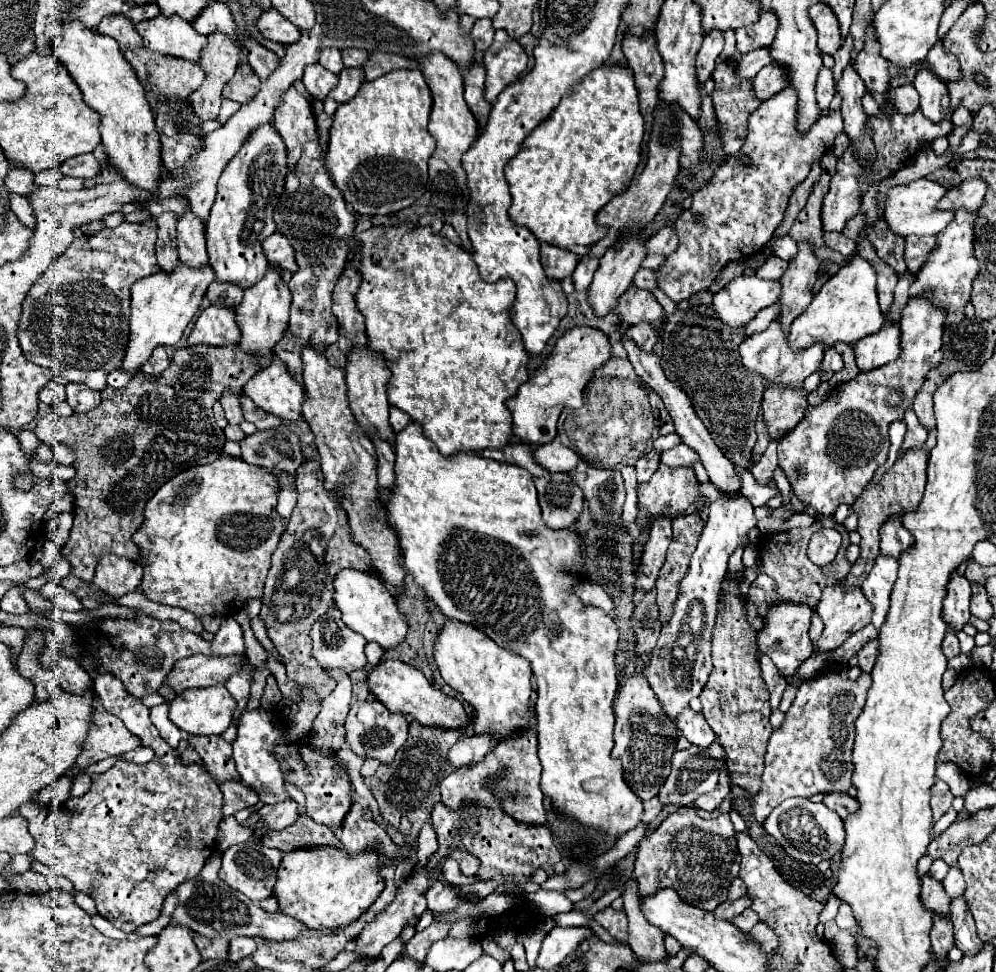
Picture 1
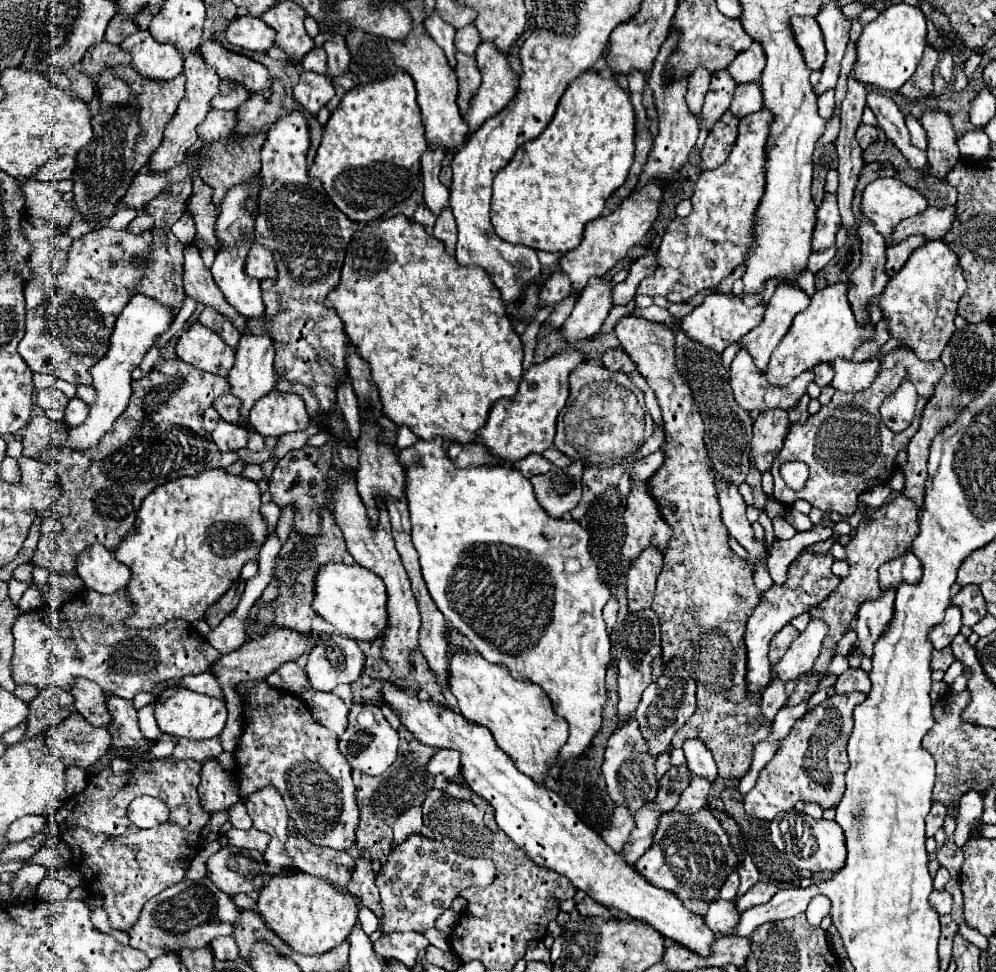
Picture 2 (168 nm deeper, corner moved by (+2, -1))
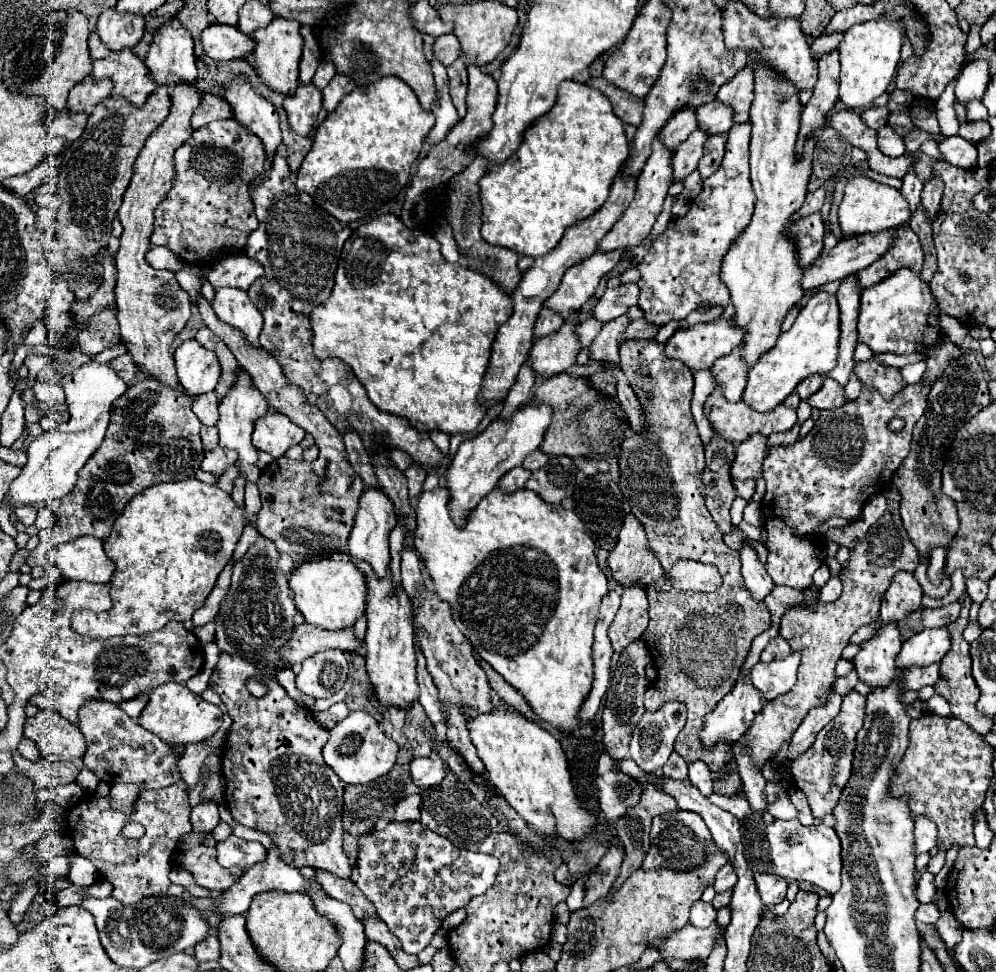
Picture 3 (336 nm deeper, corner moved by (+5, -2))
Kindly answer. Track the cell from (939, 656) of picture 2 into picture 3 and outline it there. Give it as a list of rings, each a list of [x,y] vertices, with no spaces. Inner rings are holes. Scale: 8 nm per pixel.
[[[931,663],[927,667],[911,667],[903,671],[903,689],[919,691],[925,685],[933,685],[939,679],[939,663]]]

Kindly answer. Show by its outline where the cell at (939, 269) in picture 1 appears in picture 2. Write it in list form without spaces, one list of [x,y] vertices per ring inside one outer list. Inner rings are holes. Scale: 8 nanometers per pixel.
[[[942,240],[926,242],[912,258],[890,278],[886,284],[878,308],[882,318],[888,322],[888,332],[906,344],[920,360],[938,360],[950,336],[956,332],[954,318],[958,298],[964,296],[966,282],[962,270],[958,270],[958,258]]]

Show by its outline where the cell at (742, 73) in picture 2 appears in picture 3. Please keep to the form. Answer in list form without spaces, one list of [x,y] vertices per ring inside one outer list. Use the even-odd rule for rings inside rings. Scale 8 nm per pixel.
[[[745,65],[735,79],[729,79],[717,93],[717,99],[735,109],[735,123],[749,121],[749,105],[753,101],[753,67]]]

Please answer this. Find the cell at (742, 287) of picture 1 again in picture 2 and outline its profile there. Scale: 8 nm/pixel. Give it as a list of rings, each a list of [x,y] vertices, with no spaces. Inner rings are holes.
[[[708,294],[700,306],[696,306],[688,316],[682,318],[680,328],[682,328],[682,332],[690,340],[700,342],[702,346],[706,346],[708,350],[712,350],[716,354],[722,354],[724,348],[728,348],[730,344],[738,342],[738,338],[746,336],[752,328],[756,328],[762,322],[764,310],[766,310],[764,304],[758,304],[754,308],[748,308],[734,294]]]

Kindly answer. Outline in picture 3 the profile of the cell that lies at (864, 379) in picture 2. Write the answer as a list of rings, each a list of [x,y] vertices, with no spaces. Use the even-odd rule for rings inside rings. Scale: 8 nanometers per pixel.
[[[823,377],[823,387],[815,395],[809,397],[809,405],[817,407],[817,409],[839,407],[845,403],[847,403],[845,387],[839,387],[839,383],[835,383],[835,379],[831,379],[831,377]]]

